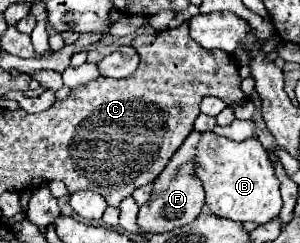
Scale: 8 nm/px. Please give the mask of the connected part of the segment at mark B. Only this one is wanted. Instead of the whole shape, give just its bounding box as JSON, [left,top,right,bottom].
[196,132,280,224]

